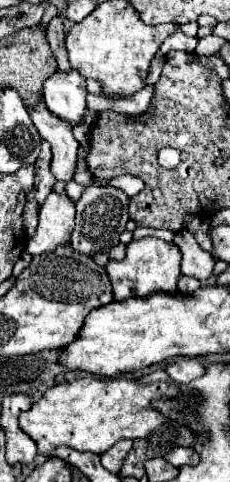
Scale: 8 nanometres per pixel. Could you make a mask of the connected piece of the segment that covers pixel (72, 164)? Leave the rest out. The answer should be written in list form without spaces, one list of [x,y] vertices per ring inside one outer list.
[[[37,101],[27,105],[27,111],[43,139],[49,141],[53,149],[53,161],[51,161],[51,173],[57,181],[71,181],[75,167],[77,167],[77,149],[79,143],[75,141],[69,123],[61,123],[47,107],[45,101]]]

